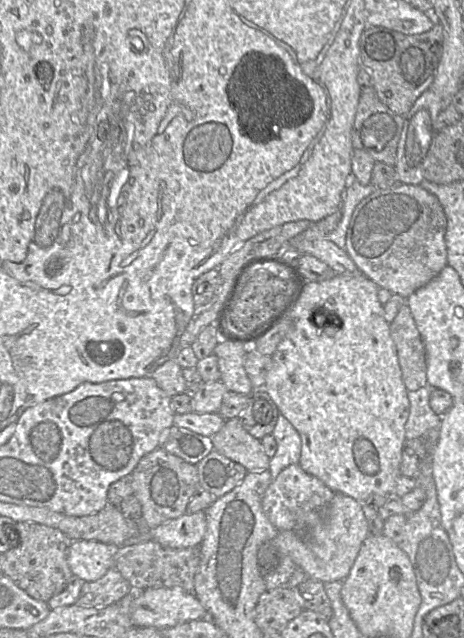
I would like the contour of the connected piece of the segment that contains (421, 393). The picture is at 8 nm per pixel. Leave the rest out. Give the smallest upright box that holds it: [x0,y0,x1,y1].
[405,384,442,439]

